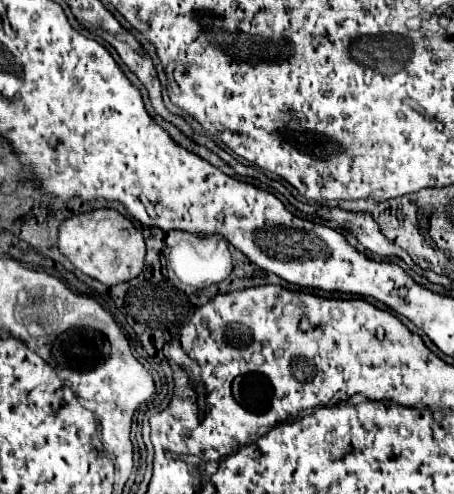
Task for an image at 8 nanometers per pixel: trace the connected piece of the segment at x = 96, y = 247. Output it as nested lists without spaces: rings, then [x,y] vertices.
[[[99,208],[63,220],[59,224],[57,248],[77,270],[103,282],[105,286],[127,282],[139,276],[139,272],[143,270],[145,242],[141,232],[133,226],[131,220],[111,208]]]

